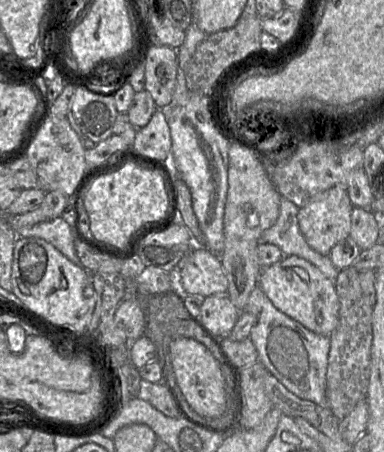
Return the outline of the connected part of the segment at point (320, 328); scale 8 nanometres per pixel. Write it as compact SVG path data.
M283 256L279 262L262 268L258 286L280 312L317 334L330 336L338 325L339 301L335 282L301 257Z

